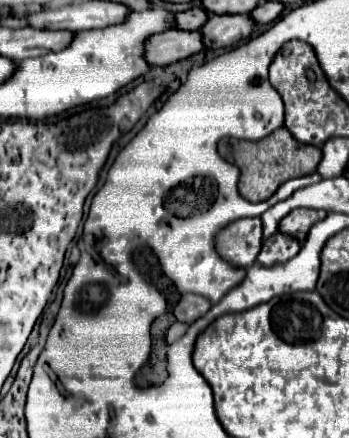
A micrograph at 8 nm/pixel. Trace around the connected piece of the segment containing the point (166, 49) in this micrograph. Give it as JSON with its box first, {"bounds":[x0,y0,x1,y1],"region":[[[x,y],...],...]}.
{"bounds":[146,29,206,67],"region":[[[168,29],[164,33],[152,35],[146,41],[146,61],[152,67],[170,65],[190,55],[204,51],[206,45],[202,41],[200,31],[182,31],[182,29]]]}

